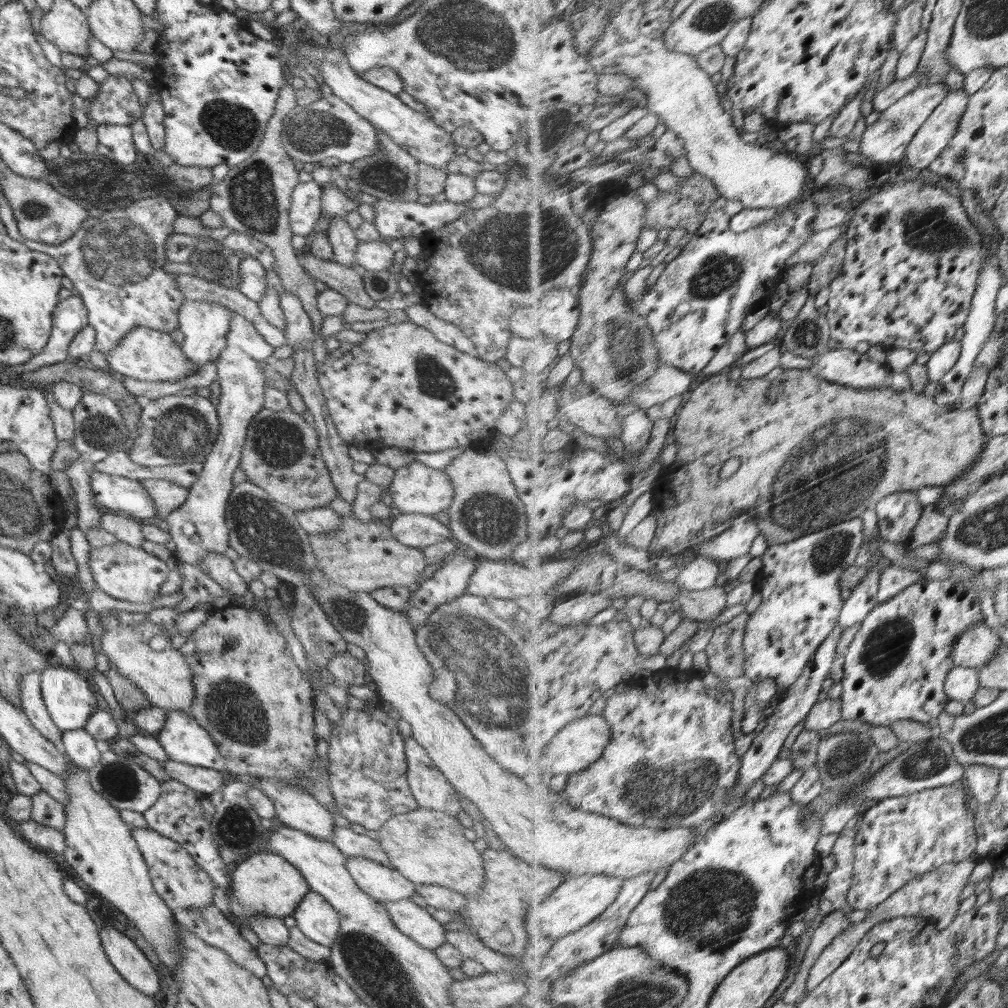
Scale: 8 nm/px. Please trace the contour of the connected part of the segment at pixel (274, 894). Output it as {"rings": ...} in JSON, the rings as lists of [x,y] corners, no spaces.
{"rings":[[[270,850],[246,857],[236,866],[236,870],[232,871],[231,876],[230,894],[228,894],[230,912],[240,924],[246,924],[246,926],[250,926],[247,920],[256,914],[282,919],[292,915],[300,900],[310,891],[304,876],[292,864]]]}

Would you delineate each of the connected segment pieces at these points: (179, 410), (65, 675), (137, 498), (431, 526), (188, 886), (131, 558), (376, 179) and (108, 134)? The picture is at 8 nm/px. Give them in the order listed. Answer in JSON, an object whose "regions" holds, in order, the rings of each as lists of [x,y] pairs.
{"regions":[[[[181,392],[166,395],[142,405],[138,435],[126,452],[129,460],[141,468],[204,463],[216,441],[220,424],[212,402],[199,395],[184,396]]],[[[50,666],[40,674],[40,693],[52,723],[60,732],[83,728],[94,707],[98,707],[89,682],[72,670],[62,667]]],[[[93,469],[90,471],[90,496],[104,508],[120,510],[128,517],[141,520],[156,516],[160,520],[154,502],[138,480]]],[[[401,513],[391,521],[390,531],[396,540],[417,549],[452,539],[451,530],[435,516]]],[[[148,827],[130,828],[148,866],[154,890],[171,909],[204,909],[213,900],[214,884],[206,871],[192,858],[179,842]]],[[[122,541],[100,548],[90,547],[88,566],[97,588],[112,598],[128,600],[128,602],[152,602],[160,597],[159,589],[168,578],[169,572],[165,561],[142,550],[142,547],[136,548]]],[[[376,129],[378,134],[378,149],[370,158],[364,158],[352,163],[349,177],[358,184],[360,191],[377,199],[417,202],[418,192],[416,189],[419,162],[408,154],[401,146],[398,146],[386,133]]],[[[100,124],[96,127],[96,136],[100,144],[112,151],[114,160],[124,166],[130,166],[136,160],[136,147],[133,142],[132,128],[118,124]]]]}

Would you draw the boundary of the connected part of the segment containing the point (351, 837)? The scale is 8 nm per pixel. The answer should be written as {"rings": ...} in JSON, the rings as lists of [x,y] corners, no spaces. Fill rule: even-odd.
{"rings":[[[334,825],[334,844],[345,857],[360,856],[396,869],[390,864],[374,834],[358,834],[350,827]]]}

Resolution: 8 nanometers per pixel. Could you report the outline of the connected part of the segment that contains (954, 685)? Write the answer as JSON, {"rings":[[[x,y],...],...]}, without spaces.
{"rings":[[[958,666],[948,674],[945,688],[950,700],[973,701],[982,688],[980,672],[976,668]]]}

